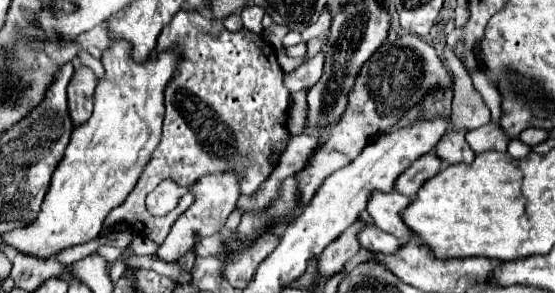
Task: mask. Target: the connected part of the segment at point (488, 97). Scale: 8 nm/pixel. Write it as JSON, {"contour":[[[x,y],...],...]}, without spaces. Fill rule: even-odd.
{"contour":[[[467,69],[467,73],[469,73],[471,79],[473,79],[473,87],[479,91],[484,103],[491,111],[491,121],[494,123],[499,122],[499,117],[501,117],[501,95],[499,95],[495,83],[493,83],[481,69],[479,69],[479,73],[477,73],[477,71],[471,73],[471,71]]]}

